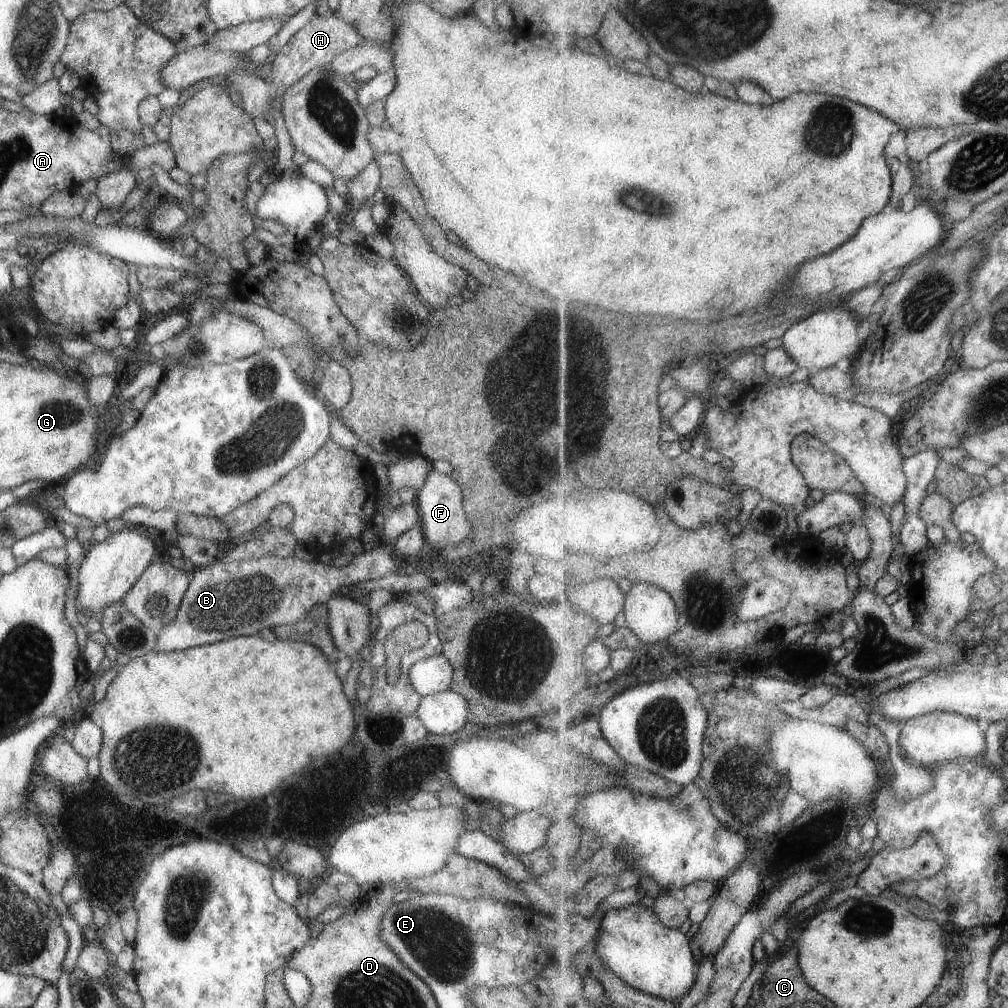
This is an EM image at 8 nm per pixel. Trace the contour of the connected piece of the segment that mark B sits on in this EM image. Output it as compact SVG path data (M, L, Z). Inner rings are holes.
M377 541L354 554L345 566L333 567L315 561L307 555L293 557L273 554L229 561L215 560L206 567L195 569L178 604L175 616L155 631L155 651L183 650L219 642L231 636L257 634L263 628L292 625L312 607L325 604L331 594L345 585L355 585L385 576L395 571L389 553L392 547Z

